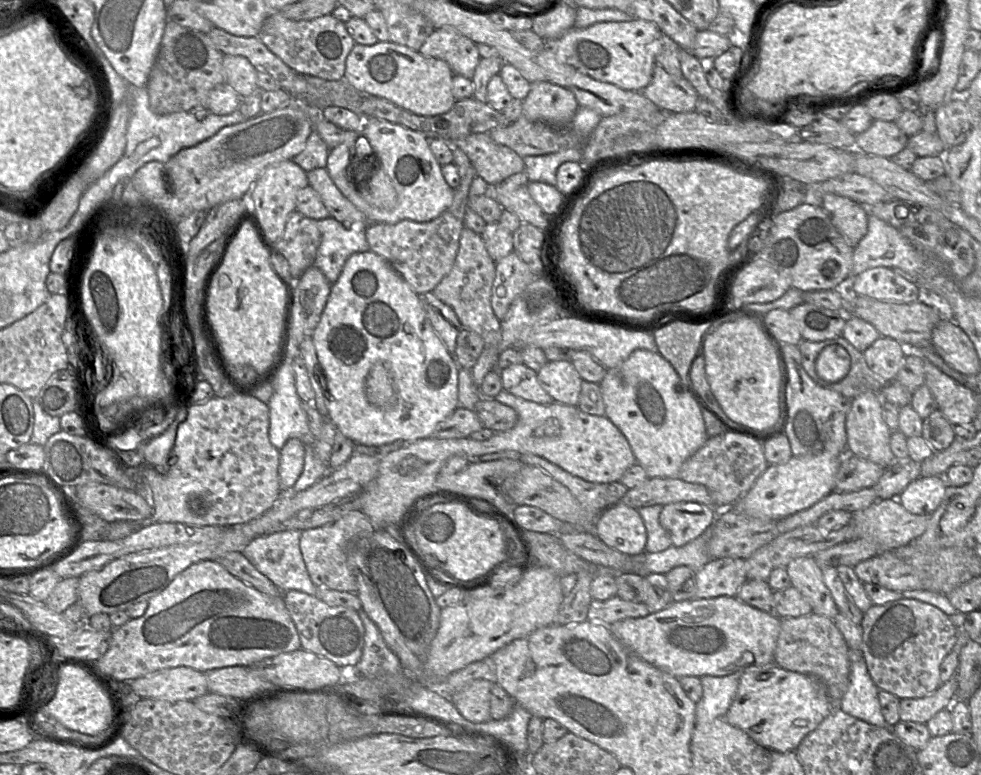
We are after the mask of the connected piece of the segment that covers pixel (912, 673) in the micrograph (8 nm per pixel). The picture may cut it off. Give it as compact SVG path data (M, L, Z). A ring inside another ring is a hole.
M901 598L884 605L873 605L863 613L861 623L862 654L868 673L879 690L885 690L897 698L923 698L940 686L940 666L957 642L957 629L939 608L915 599Z

